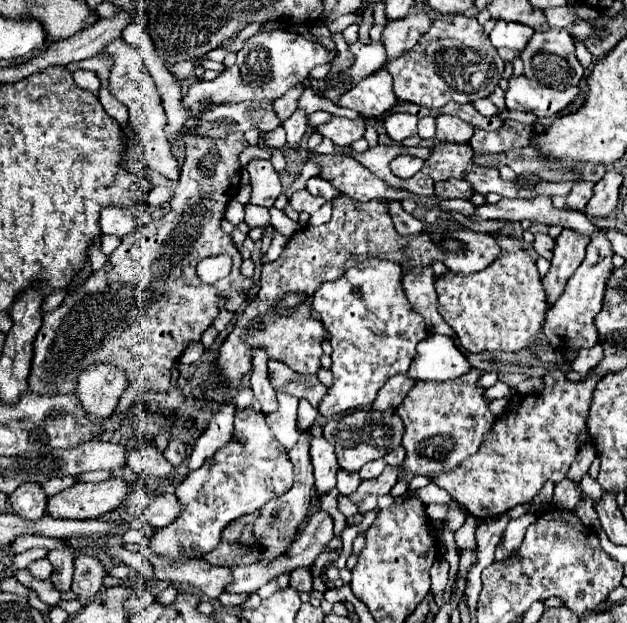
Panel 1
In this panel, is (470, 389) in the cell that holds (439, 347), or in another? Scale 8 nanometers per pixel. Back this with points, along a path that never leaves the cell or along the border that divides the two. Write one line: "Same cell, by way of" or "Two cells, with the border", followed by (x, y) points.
Two cells, with the border (415, 381), (452, 381), (456, 378), (459, 378), (460, 376), (463, 376), (466, 372), (469, 372), (469, 369), (471, 367)

